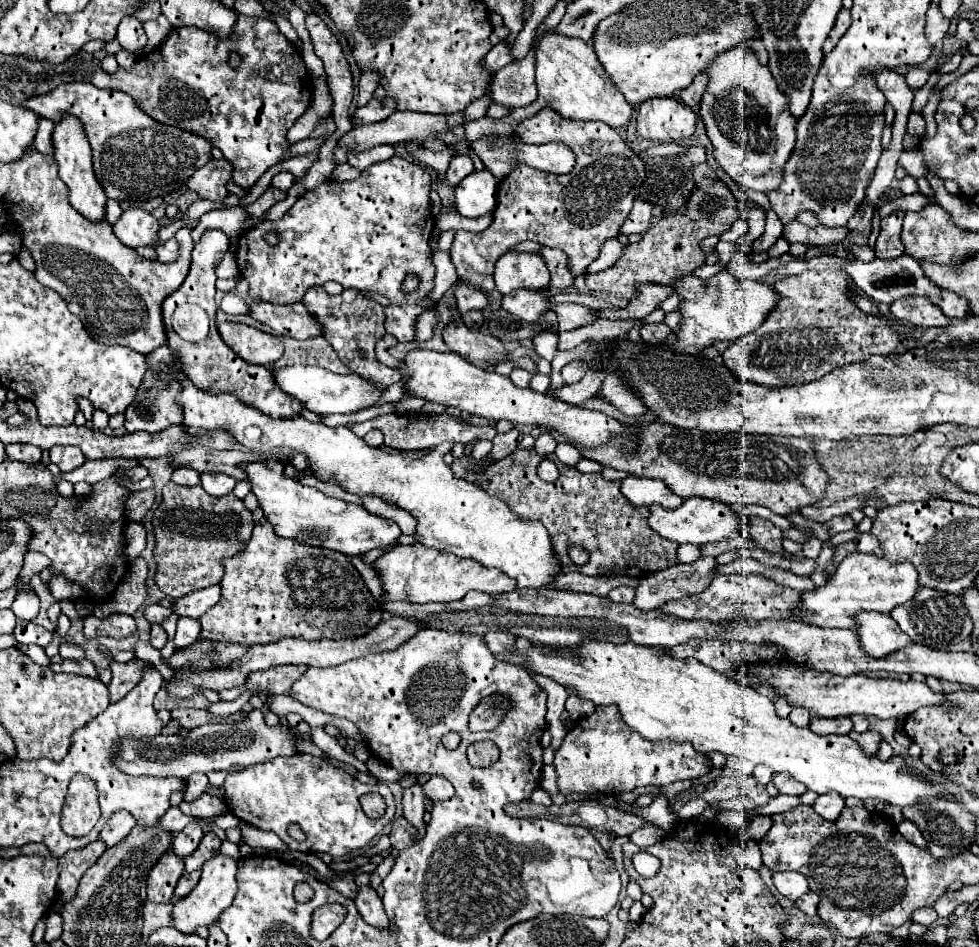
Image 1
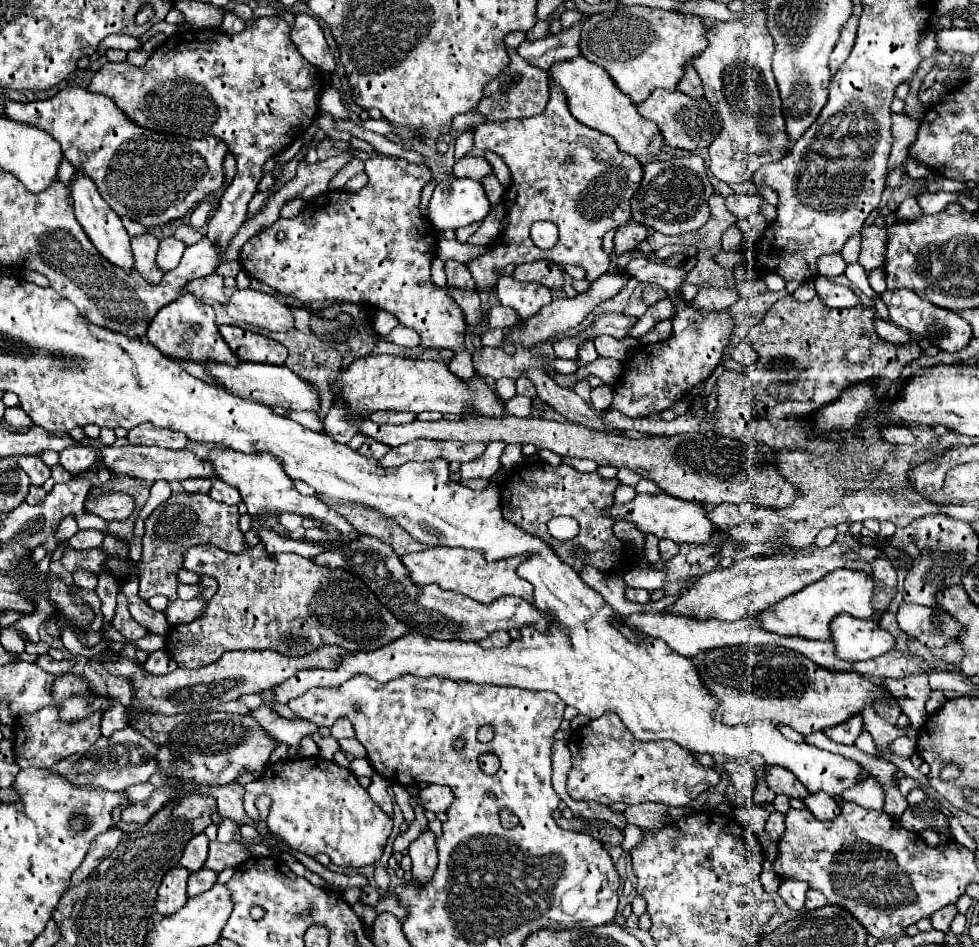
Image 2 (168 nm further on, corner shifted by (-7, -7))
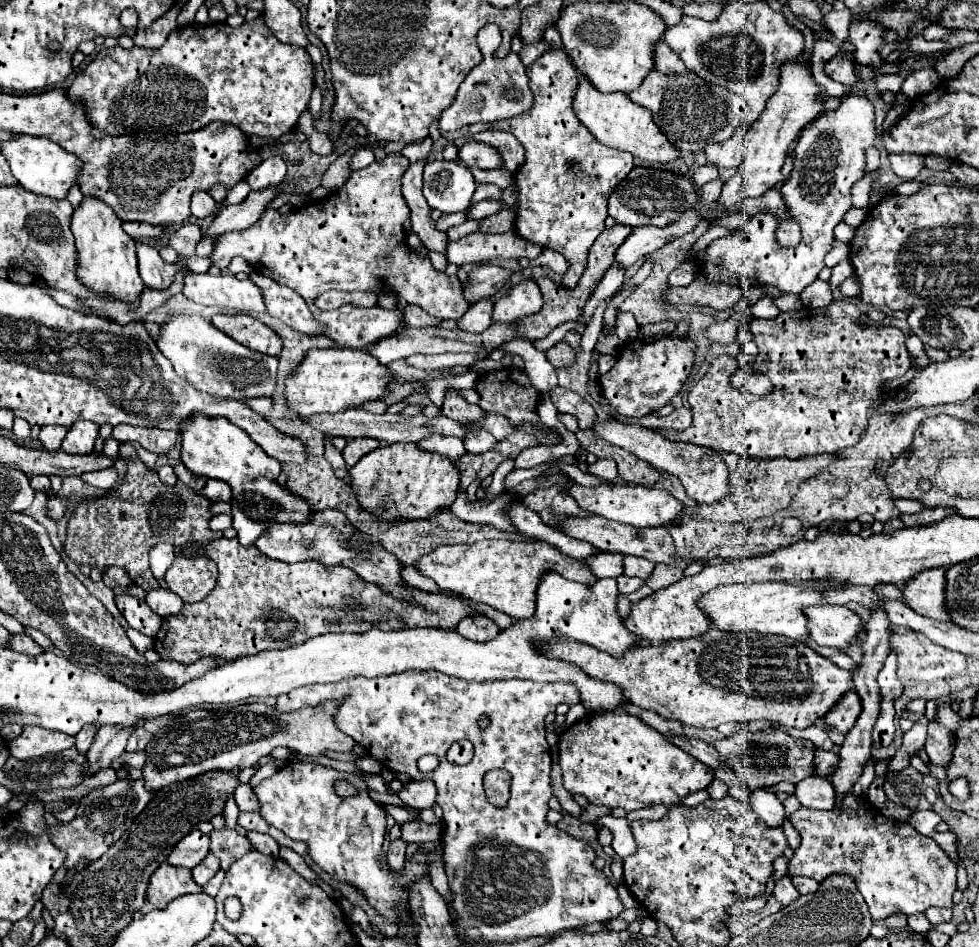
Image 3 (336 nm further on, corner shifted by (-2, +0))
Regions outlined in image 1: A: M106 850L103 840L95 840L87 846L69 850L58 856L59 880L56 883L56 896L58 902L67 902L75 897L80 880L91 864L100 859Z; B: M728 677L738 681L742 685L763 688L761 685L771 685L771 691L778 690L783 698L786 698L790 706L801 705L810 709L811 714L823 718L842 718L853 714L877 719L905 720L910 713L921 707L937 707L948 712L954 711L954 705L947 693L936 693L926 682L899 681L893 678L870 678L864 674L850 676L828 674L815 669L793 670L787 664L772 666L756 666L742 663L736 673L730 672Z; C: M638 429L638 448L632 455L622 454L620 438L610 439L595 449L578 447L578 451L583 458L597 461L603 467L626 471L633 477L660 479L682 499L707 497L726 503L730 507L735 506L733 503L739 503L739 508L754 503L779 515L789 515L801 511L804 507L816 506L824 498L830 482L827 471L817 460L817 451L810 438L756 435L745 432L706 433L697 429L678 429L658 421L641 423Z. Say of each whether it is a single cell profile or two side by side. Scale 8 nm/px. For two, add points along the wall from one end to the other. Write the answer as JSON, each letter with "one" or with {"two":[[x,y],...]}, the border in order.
{"A":"one","B":"one","C":"one"}

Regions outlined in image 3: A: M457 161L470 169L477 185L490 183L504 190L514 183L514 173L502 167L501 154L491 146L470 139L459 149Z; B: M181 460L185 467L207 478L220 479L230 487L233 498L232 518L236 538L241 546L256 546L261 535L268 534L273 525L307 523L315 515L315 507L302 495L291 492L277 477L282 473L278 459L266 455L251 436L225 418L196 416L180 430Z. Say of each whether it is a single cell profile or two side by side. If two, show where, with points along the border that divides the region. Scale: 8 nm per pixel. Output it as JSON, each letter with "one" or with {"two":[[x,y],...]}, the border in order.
{"A":{"two":[[467,167],[476,166],[483,169],[501,167]]},"B":"one"}

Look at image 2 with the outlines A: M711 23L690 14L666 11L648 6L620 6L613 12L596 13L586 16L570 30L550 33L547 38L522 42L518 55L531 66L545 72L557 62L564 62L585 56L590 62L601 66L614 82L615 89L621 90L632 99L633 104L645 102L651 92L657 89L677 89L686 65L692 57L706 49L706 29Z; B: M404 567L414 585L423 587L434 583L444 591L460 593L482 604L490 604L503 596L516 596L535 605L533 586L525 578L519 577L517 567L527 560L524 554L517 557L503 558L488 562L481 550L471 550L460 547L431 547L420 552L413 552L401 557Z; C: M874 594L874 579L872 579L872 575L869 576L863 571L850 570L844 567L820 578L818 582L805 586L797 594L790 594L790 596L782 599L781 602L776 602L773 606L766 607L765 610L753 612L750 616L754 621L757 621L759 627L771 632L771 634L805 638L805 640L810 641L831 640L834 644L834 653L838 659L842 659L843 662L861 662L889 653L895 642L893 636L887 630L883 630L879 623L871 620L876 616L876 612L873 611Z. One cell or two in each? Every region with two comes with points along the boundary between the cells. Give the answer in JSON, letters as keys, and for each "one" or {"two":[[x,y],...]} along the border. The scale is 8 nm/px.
{"A":{"two":[[582,21],[577,44],[581,54]]},"B":"one","C":{"two":[[870,620],[856,617],[849,613],[840,613],[829,624],[830,639]]}}

